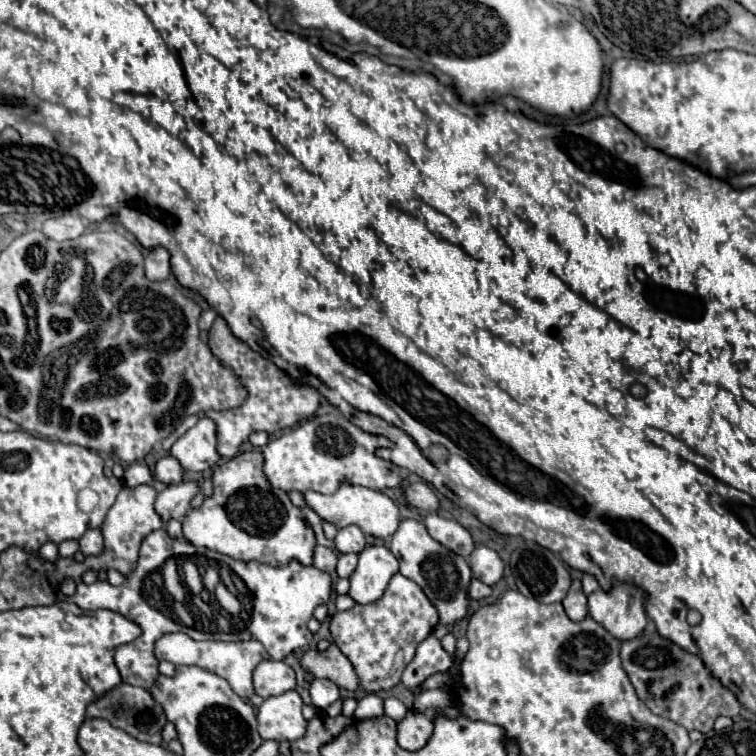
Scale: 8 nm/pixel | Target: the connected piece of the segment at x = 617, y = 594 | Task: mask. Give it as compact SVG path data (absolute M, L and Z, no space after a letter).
M615 582L611 592L597 590L589 596L589 616L595 622L599 622L611 636L625 642L625 640L637 638L643 632L643 628L647 626L647 614L645 614L643 602L645 602L645 594L637 586Z

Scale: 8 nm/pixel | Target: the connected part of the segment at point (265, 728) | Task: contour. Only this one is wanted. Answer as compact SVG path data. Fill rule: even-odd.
M297 690L267 698L257 712L259 734L263 740L293 742L305 734L307 722L301 714L303 700Z

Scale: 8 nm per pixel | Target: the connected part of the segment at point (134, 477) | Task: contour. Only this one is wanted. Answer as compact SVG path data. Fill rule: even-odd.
M129 464L125 468L125 474L123 474L123 484L133 488L133 486L139 486L139 484L151 484L153 476L151 476L151 470L145 466L145 464Z

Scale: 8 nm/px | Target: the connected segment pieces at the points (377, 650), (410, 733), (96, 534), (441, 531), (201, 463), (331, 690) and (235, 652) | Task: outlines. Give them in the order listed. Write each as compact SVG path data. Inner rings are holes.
M395 574L385 594L373 604L355 604L351 610L337 612L331 618L331 636L339 650L353 664L359 688L365 692L391 690L401 682L405 666L413 660L417 646L433 632L439 616L423 590L409 578Z
M409 710L407 716L397 724L397 742L405 750L419 750L425 746L433 732L433 722L425 712Z
M87 530L81 538L79 538L79 546L81 546L81 552L85 556L91 556L91 554L99 554L103 550L103 536L99 530Z
M437 514L425 516L423 522L425 522L431 538L435 538L439 544L447 546L451 552L455 552L463 558L469 558L471 552L475 550L475 542L473 542L471 534L459 522L441 518Z
M201 418L171 446L169 454L179 460L183 470L203 472L215 466L219 462L215 450L215 424L209 418Z
M315 678L315 680L311 682L309 692L311 692L313 706L317 706L317 708L327 708L327 706L331 706L333 702L337 702L337 700L341 698L339 686L333 684L331 680L317 680L317 678Z
M173 632L173 634L161 636L155 642L155 656L157 656L157 660L169 660L175 666L193 664L193 666L201 666L213 674L219 674L231 684L233 692L245 700L253 696L251 674L253 674L255 666L261 660L269 658L267 650L263 650L263 656L261 656L261 644L255 640L249 640L249 642L215 642L215 640L213 642L197 642L197 640L191 640L183 632Z

